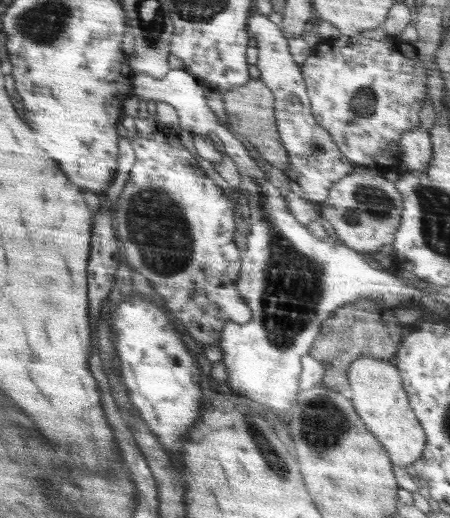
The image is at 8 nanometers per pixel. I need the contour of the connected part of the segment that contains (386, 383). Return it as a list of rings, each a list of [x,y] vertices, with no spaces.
[[[362,355],[352,362],[347,371],[350,383],[350,401],[366,429],[374,434],[396,466],[406,467],[420,458],[426,445],[426,436],[414,410],[410,407],[408,395],[393,360],[385,361],[372,355]]]

